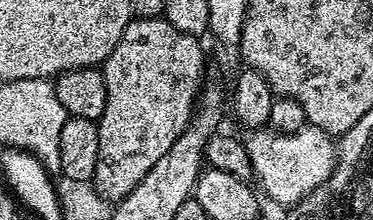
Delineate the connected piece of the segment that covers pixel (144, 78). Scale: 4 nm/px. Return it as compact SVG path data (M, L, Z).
M163 16L136 17L126 27L126 31L122 31L122 39L118 39L114 51L105 59L102 66L106 79L106 111L100 116L98 122L98 167L94 167L94 175L91 180L102 200L107 203L118 203L123 197L130 195L130 191L134 191L134 187L138 187L138 183L142 183L142 179L146 179L146 171L150 171L150 167L154 167L154 163L158 163L158 159L162 159L162 155L166 155L166 151L170 151L170 147L174 147L174 139L178 139L178 135L182 135L182 131L186 131L188 120L192 118L196 107L196 98L200 96L202 82L205 80L205 78L203 79L204 49L199 45L200 43L189 33L178 31L178 27L165 21Z

